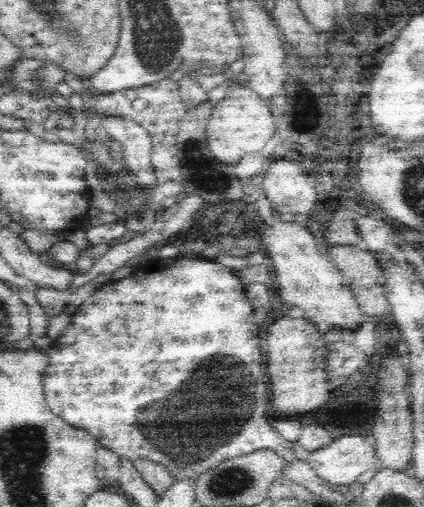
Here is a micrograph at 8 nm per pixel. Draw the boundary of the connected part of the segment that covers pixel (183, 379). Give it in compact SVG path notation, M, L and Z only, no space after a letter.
M205 258L155 259L145 265L136 266L133 276L125 278L125 273L116 277L111 283L97 289L73 314L65 331L49 347L49 368L45 368L42 378L45 400L49 410L55 416L61 416L67 424L86 430L101 448L107 448L133 462L146 458L157 464L162 464L174 480L195 480L203 472L217 468L225 460L245 456L253 451L271 449L285 459L289 464L295 455L292 442L278 436L277 431L270 425L269 416L265 410L269 408L269 382L267 382L265 359L259 351L259 340L262 337L258 324L253 322L255 308L245 295L245 287L229 267L214 260Z

